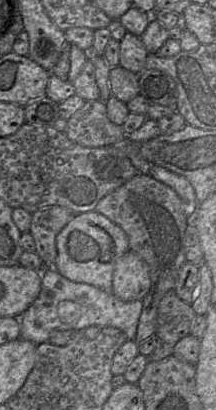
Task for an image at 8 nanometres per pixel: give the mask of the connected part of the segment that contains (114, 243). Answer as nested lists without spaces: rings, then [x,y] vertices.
[[[94,211],[75,214],[56,237],[57,258],[53,268],[67,279],[112,292],[113,271],[117,260],[130,251],[124,230]]]

